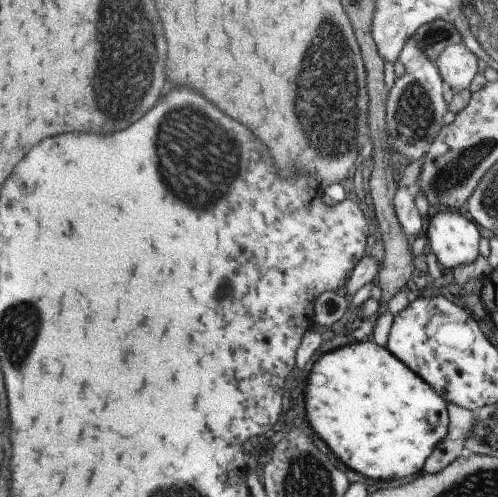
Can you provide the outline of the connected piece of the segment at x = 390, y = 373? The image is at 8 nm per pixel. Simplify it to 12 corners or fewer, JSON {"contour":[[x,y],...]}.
{"contour":[[386,347],[305,375],[316,436],[368,480],[424,470],[447,401]]}

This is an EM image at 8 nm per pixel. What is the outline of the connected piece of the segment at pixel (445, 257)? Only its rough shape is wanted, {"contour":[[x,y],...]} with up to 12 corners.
{"contour":[[446,210],[429,220],[427,246],[445,268],[479,256],[476,223]]}

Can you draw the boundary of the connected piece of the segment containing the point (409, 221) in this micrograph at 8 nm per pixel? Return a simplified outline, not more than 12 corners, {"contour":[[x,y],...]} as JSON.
{"contour":[[412,186],[397,187],[393,203],[407,236],[422,230]]}

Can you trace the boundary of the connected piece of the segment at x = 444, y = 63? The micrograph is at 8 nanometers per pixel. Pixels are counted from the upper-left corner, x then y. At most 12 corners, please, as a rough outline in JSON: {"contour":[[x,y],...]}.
{"contour":[[460,41],[437,59],[447,88],[466,90],[478,74],[477,56]]}

